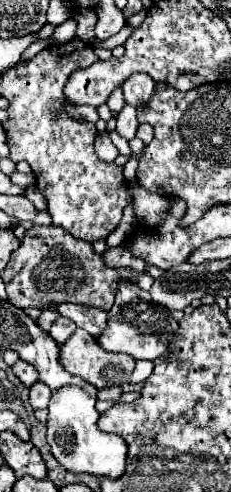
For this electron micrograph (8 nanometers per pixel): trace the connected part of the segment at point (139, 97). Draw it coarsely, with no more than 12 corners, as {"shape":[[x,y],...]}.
{"shape":[[131,74],[123,82],[125,102],[135,108],[151,98],[149,74]]}

